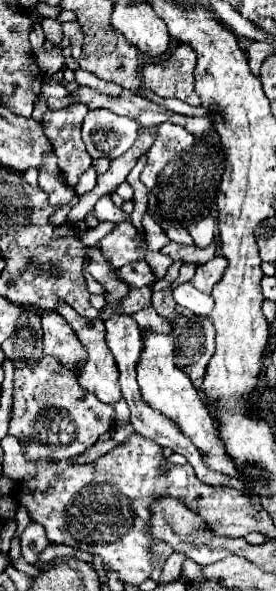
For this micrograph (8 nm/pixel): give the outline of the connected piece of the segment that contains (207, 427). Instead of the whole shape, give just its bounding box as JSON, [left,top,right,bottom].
[137,328,235,474]

